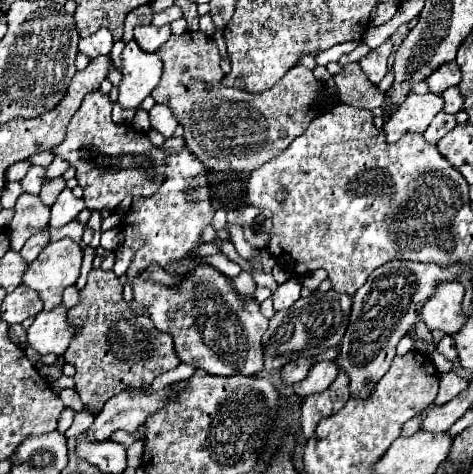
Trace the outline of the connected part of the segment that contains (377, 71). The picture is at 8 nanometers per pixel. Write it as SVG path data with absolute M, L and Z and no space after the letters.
M385 40L381 46L373 48L359 64L363 68L363 72L367 74L367 78L377 86L381 82L381 78L385 76L387 72L387 58L393 50L393 42L391 40Z

